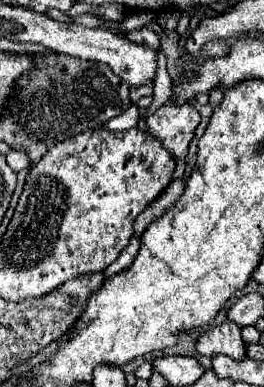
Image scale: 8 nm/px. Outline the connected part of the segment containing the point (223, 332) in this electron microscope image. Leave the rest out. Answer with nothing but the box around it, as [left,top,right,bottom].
[197,320,245,360]

